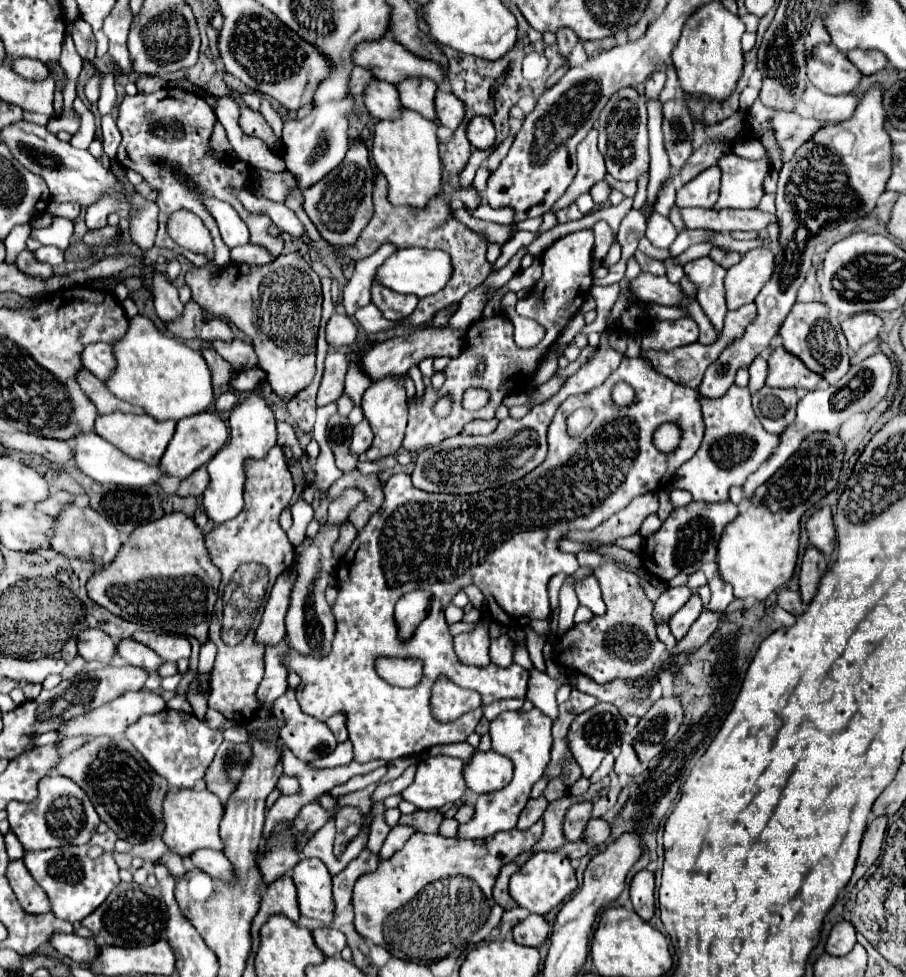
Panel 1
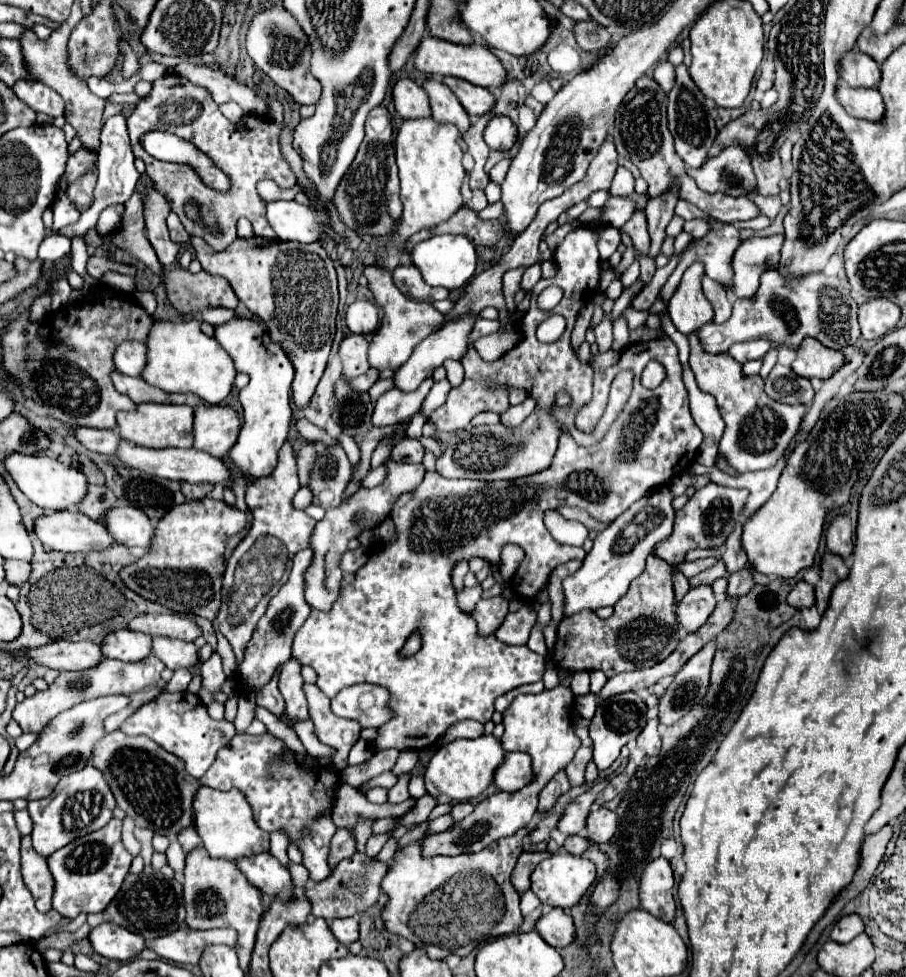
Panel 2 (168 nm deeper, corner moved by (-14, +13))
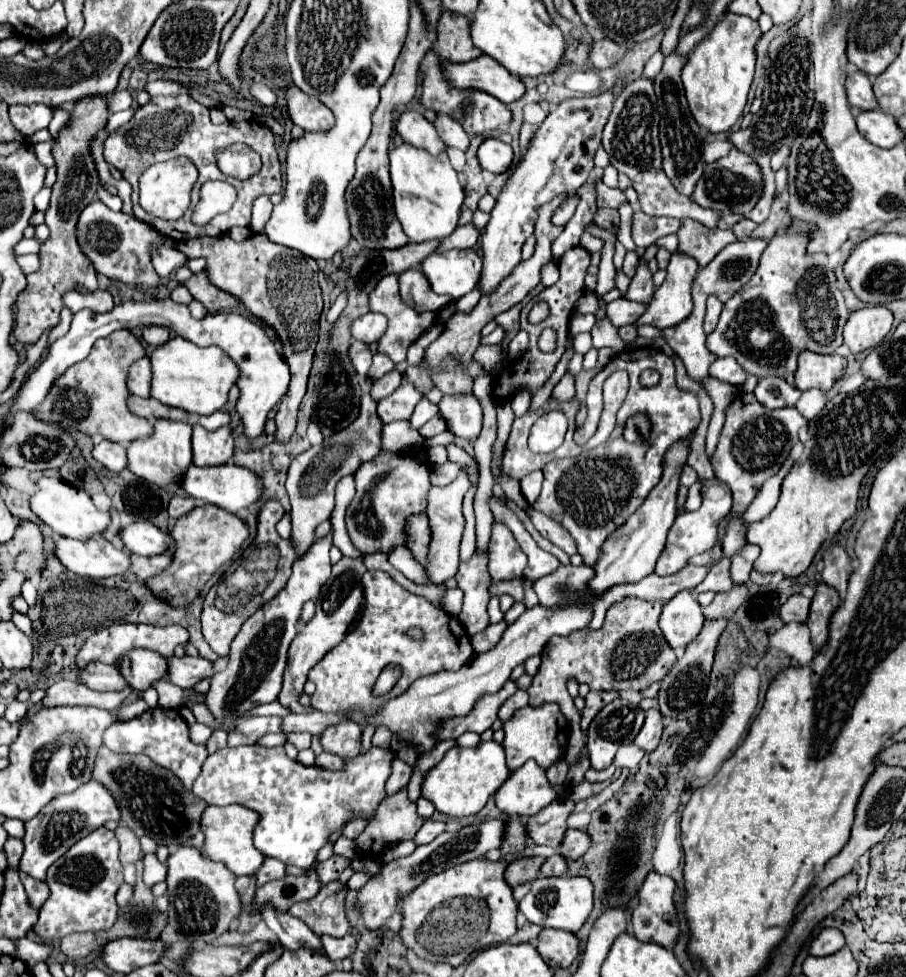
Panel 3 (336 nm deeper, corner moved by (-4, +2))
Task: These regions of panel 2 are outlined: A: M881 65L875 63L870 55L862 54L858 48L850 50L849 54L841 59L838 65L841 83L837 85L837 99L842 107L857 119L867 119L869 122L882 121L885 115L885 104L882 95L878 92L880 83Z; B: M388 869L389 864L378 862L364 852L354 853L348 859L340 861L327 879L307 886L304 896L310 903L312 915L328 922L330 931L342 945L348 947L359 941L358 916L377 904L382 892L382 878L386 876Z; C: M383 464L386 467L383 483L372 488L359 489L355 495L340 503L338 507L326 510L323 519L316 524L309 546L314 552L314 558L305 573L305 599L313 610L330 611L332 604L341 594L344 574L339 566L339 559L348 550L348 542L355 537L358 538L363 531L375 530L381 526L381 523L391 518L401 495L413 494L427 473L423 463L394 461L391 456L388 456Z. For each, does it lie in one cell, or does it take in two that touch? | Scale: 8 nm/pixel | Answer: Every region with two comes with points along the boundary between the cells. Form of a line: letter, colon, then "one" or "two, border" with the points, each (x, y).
A: two, border (841, 82), (853, 87), (877, 88)
B: two, border (357, 917), (354, 915), (334, 918), (328, 923)
C: one

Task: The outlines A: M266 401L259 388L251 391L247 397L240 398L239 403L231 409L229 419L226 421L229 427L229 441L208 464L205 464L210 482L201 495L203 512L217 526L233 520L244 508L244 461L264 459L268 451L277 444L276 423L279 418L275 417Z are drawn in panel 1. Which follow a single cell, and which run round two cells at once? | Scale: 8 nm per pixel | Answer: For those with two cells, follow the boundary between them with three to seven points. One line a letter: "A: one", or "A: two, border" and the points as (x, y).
A: one

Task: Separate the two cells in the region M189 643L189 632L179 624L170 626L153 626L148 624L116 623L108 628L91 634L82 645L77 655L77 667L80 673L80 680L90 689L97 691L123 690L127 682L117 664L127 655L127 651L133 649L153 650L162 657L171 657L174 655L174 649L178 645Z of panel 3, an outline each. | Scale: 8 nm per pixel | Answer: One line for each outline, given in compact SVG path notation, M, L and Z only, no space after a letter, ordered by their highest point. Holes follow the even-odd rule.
M111 624L108 628L103 628L86 639L86 643L82 645L77 655L77 667L78 669L84 669L84 666L91 664L92 661L117 665L127 655L127 651L133 649L153 650L153 652L157 652L157 654L167 658L174 655L176 646L188 643L189 632L179 624L163 627L150 624Z
M92 661L91 664L84 666L84 669L79 669L79 673L81 682L92 690L123 690L127 685L117 665Z

